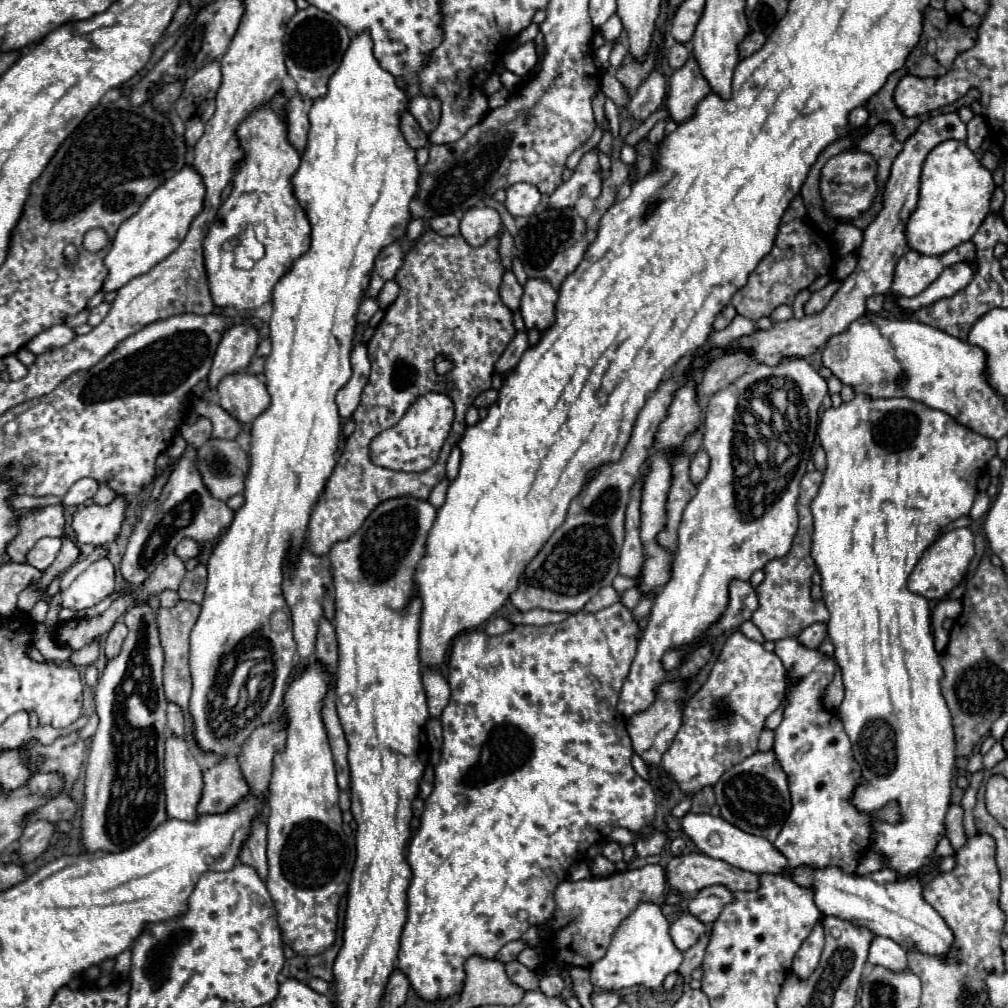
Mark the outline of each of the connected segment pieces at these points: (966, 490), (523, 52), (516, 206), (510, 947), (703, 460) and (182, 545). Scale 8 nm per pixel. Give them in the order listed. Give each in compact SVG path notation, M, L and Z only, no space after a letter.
M856 394L852 402L842 402L838 408L832 406L832 408L824 410L824 414L820 418L820 426L818 426L818 436L826 450L828 466L824 470L824 480L820 484L820 490L818 490L816 498L812 500L812 516L814 516L812 556L822 574L822 600L830 612L828 636L836 648L834 658L836 658L838 666L842 668L844 690L846 690L844 702L838 708L838 716L844 724L846 734L850 736L854 758L862 766L862 774L868 780L868 784L856 788L856 792L852 796L852 804L862 812L874 814L886 802L898 800L904 820L900 824L874 822L874 830L870 836L872 848L876 848L886 858L888 868L894 868L902 874L918 872L928 862L934 860L934 848L944 834L944 816L950 808L950 784L952 784L952 768L956 762L956 754L954 754L954 730L952 730L950 710L946 708L946 702L940 694L940 678L944 676L944 670L940 666L940 654L934 650L934 638L932 638L932 630L930 630L930 608L928 608L928 602L924 596L918 596L908 590L906 580L908 580L914 564L922 556L922 552L940 538L940 530L970 512L974 496L978 492L976 490L978 476L986 470L986 464L996 456L996 442L992 438L974 434L970 428L958 424L950 414L928 408L922 402L916 402L910 398L872 398L868 394Z
M534 42L520 44L514 52L510 52L504 58L504 66L518 76L526 76L536 66L536 62L538 62L538 52L536 52Z
M520 182L506 190L504 206L514 218L520 218L520 216L532 216L538 202L540 202L538 188L528 182Z
M514 940L510 944L506 944L498 954L496 954L496 960L500 962L508 962L508 960L514 960L524 948L528 948L528 944L524 940Z
M698 450L698 452L694 454L692 462L690 462L690 480L692 480L694 484L698 484L698 482L706 476L708 466L710 466L710 458L708 458L708 454L706 454L704 450Z
M192 538L180 540L178 546L174 548L174 554L176 554L180 560L184 560L184 562L188 562L190 558L196 558L198 552L200 552L200 548L198 548L198 544L196 544Z

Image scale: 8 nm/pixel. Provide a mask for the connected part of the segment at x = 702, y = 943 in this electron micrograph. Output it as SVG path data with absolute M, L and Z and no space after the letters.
M706 930L706 932L698 938L698 942L684 952L684 962L682 962L680 970L678 970L682 976L690 976L690 972L700 966L700 962L702 962L702 958L704 958L704 952L706 952L706 946L708 946L708 940L710 940L710 930Z

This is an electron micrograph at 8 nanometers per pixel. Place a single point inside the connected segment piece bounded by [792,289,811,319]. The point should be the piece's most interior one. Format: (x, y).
(798, 306)

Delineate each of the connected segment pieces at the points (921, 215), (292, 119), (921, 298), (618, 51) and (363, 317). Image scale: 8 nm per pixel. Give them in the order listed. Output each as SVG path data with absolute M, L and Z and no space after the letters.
M946 140L938 144L922 166L920 198L906 222L908 248L926 256L938 256L968 242L990 212L992 190L990 170L980 166L966 142Z
M298 94L290 96L290 102L286 106L286 122L288 122L288 140L290 140L290 144L300 154L304 154L306 144L308 144L310 122L308 122L308 110L304 106L302 96L298 96Z
M966 262L948 266L922 294L918 294L914 298L898 298L896 304L904 312L916 312L916 310L920 310L924 306L930 306L930 304L938 302L940 298L950 298L956 292L964 290L970 284L972 276L974 276L974 270Z
M624 42L614 46L614 50L612 50L612 54L610 54L610 66L612 66L612 70L618 70L618 68L622 66L626 54L628 54L628 48L626 48Z
M364 296L362 304L360 304L360 310L358 310L358 322L368 322L378 308L380 308L380 306L378 306L378 300L376 300L376 298Z

